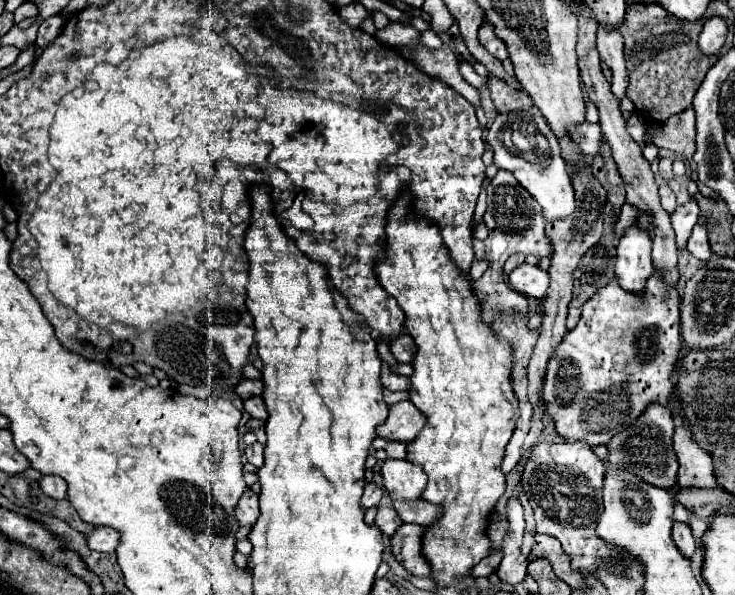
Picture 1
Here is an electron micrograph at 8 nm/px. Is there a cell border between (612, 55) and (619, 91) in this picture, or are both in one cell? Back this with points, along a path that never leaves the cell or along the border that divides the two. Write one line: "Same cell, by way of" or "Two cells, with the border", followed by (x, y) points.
Same cell, by way of (620, 71)

